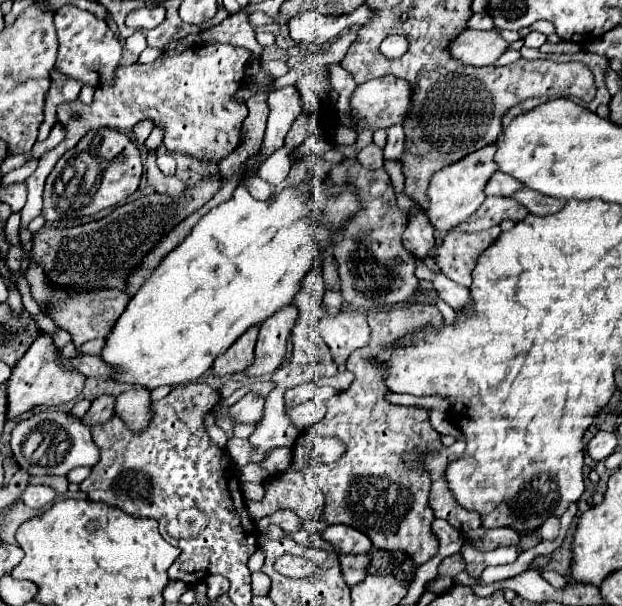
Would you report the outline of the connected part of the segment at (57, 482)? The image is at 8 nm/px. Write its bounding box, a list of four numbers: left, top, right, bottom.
[29,476,67,494]

